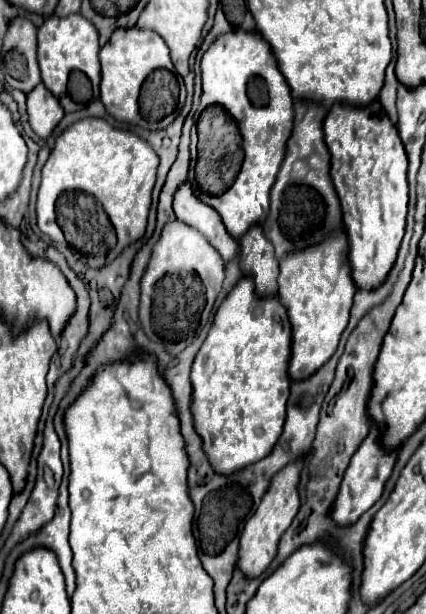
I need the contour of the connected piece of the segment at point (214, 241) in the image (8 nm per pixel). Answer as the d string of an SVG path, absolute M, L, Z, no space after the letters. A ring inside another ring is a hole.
M189 181L177 187L175 197L173 197L173 211L179 221L201 231L205 239L221 253L225 261L235 257L237 247L239 247L237 241L225 231L225 225L221 223L221 215L217 215L213 207L209 207L199 197L195 197Z

